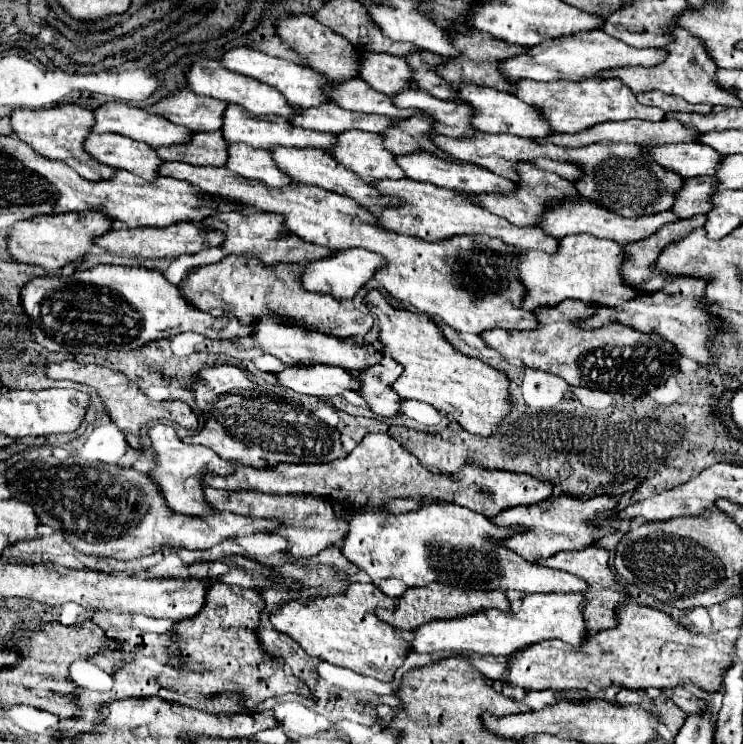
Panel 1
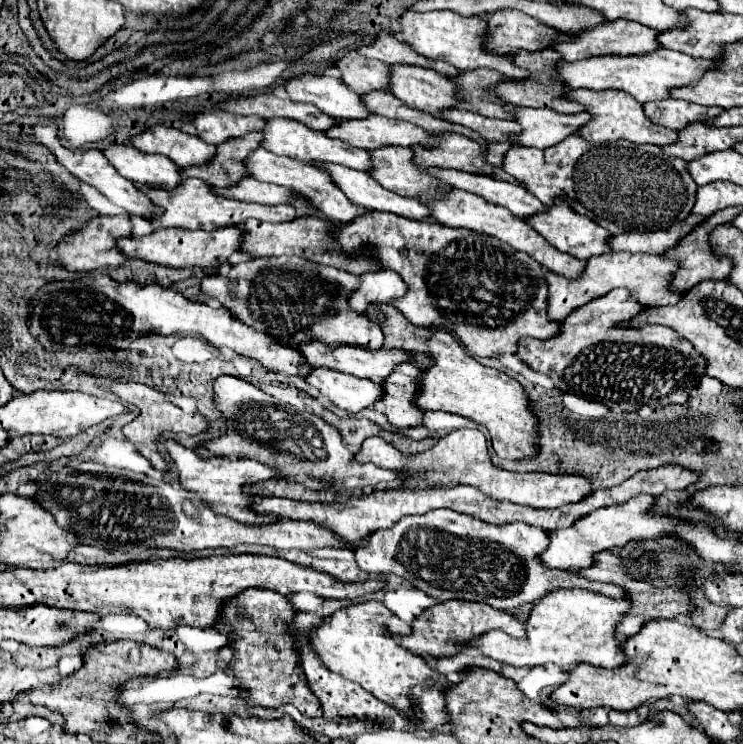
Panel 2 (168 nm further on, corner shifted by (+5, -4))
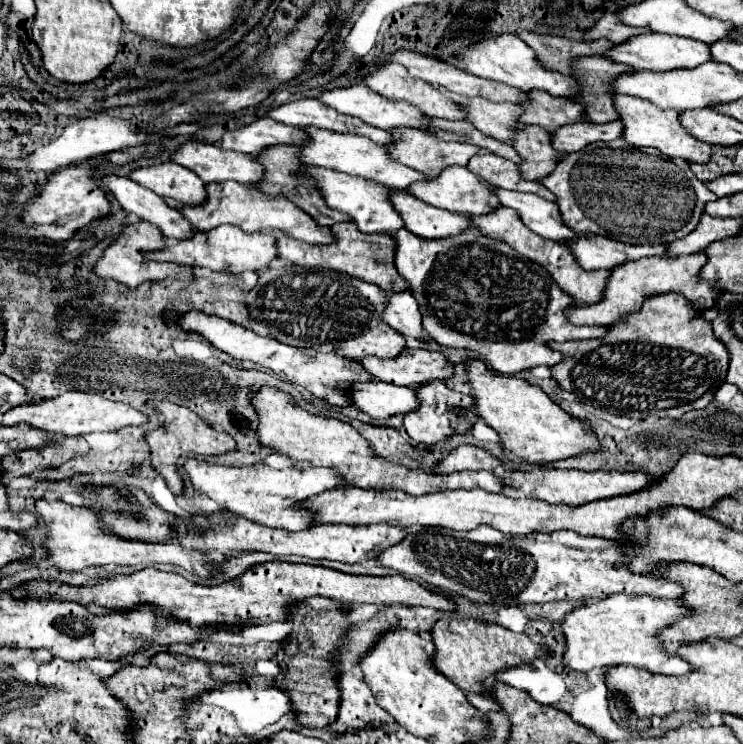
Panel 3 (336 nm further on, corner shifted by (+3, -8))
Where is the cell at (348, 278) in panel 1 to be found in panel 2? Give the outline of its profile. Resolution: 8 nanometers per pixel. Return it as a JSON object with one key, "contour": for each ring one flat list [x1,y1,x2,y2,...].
{"contour":[[378,270,378,272,368,272,358,276,360,278,360,290,352,294,350,306,366,314,370,306,380,306,380,304,390,304,392,298,400,298,406,294,406,284,394,270]]}

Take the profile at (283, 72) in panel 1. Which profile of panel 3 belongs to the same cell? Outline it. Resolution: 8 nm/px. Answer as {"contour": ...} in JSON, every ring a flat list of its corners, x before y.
{"contour":[[354,84,348,88,334,88,334,90,326,90,318,96,320,102,324,102,326,106,334,108,338,114,346,114,346,116,354,116,360,118,364,122,368,122,370,126,376,128,384,128,384,130,392,130,398,126,408,126,408,128,426,128,426,116,416,110,414,106,406,104,406,102,386,102,386,98,380,98,380,94,364,88,362,84]]}

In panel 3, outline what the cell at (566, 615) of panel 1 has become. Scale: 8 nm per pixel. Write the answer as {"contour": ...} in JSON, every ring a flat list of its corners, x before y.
{"contour":[[612,594,602,600,586,602,572,608,558,624,560,632,566,638,566,652,562,662,576,672,624,664,660,674,686,674,690,666,678,654,668,654,666,646,654,638,660,628,676,622,684,614,686,606,678,598,660,600,650,596]]}

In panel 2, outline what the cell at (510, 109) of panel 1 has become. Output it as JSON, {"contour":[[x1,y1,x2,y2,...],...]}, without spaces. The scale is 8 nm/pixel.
{"contour":[[506,106,516,114,516,122,522,126,522,132,514,136,520,146,548,148,562,142,566,136,578,132,580,126,590,122,590,114,558,114,550,108,520,108]]}

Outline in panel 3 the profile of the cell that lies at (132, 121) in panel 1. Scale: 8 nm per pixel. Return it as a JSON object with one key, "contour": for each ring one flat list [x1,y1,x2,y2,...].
{"contour":[[190,140,178,146,178,150,170,154,170,160,196,172,198,178,202,178,206,184,226,180,252,184,256,182,256,178,260,178,260,166,252,162,250,154,224,150,216,144,202,144]]}

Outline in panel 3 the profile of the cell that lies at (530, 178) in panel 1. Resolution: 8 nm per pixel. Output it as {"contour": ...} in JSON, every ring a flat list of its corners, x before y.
{"contour":[[578,236,576,240,568,240,570,252,574,254,576,262,584,270,612,270,628,260,638,260,644,256,662,256,666,246,630,246,606,236]]}

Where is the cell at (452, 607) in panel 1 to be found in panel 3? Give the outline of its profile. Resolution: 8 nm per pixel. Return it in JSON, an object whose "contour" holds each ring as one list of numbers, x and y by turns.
{"contour":[[474,618,438,620,432,628,432,640,436,646,436,654,432,656,434,668,464,692,484,692,486,688,480,682,494,682,496,672,522,662,532,662,542,654,542,648,536,648,526,634,512,632,500,624,478,622]]}

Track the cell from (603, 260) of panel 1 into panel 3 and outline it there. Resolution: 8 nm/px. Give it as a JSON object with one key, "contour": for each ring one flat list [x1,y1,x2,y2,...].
{"contour":[[704,252,692,254,692,256,676,256,676,258,640,258,630,260,620,266,616,266,606,280,606,288,602,294,602,300,596,304,570,304,564,314,572,324,588,324,588,326,608,326,616,322,622,314,638,310,640,302,648,294,662,294,662,292,676,292,688,300,690,306,696,310,706,310,712,302,716,302,720,290,716,286,708,286,708,282,696,282,696,274,704,266]]}

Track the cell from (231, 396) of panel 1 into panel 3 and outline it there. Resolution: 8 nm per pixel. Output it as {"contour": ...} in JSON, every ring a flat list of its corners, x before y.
{"contour":[[264,386,250,394,252,408,258,414,258,440,266,448,274,448,278,454,292,458,296,468,322,466,338,472,344,480,344,486,358,486,364,490,386,490,398,488,408,494,420,496,452,488,482,488,488,492,502,492,506,488,492,472,454,472,454,474,434,474,426,470,410,470,404,466,392,466,378,460,368,446,368,442,346,422,336,418,326,418,320,414,310,414,308,410,294,404,292,396,286,392]]}

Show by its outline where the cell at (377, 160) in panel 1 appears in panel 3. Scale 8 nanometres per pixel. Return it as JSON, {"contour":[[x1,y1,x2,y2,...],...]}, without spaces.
{"contour":[[448,166,438,176,432,176,428,180,420,180,420,182,412,182,406,190,408,190,408,194,422,198,426,204,432,204,436,208,444,208,450,212,458,212,464,216,486,214,492,208,500,206,500,202,496,202,496,196,492,194,492,186,488,182,482,182,480,178,472,176,464,166]]}

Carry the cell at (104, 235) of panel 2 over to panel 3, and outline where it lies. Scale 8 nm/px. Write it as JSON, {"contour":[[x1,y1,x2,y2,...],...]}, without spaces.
{"contour":[[136,222,136,224,128,224,124,226,122,234,110,244,106,246,102,258,94,264,92,272,98,276,98,278,112,278,120,284,126,284,128,288,136,288,140,286,142,282,146,280,164,280,164,278,182,278,182,280,188,280,192,270,190,268,182,268,182,266,176,266,176,264,164,264,164,262,150,262,146,258,142,258,142,250,158,250,158,248,164,248,162,244,162,234,160,230,156,230,156,226,148,224,148,222]]}

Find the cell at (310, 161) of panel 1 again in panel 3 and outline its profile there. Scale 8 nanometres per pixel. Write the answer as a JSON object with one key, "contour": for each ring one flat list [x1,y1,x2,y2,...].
{"contour":[[392,190,390,204,404,220,404,228,420,238,444,238,460,234,470,226,468,218,456,212,448,212,406,194,406,190]]}

